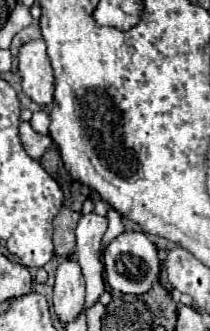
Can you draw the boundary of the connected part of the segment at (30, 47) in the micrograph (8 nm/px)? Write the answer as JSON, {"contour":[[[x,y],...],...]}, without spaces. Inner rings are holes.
{"contour":[[[43,39],[29,41],[19,49],[19,73],[23,79],[23,91],[27,97],[31,97],[33,103],[53,103],[55,75]]]}

